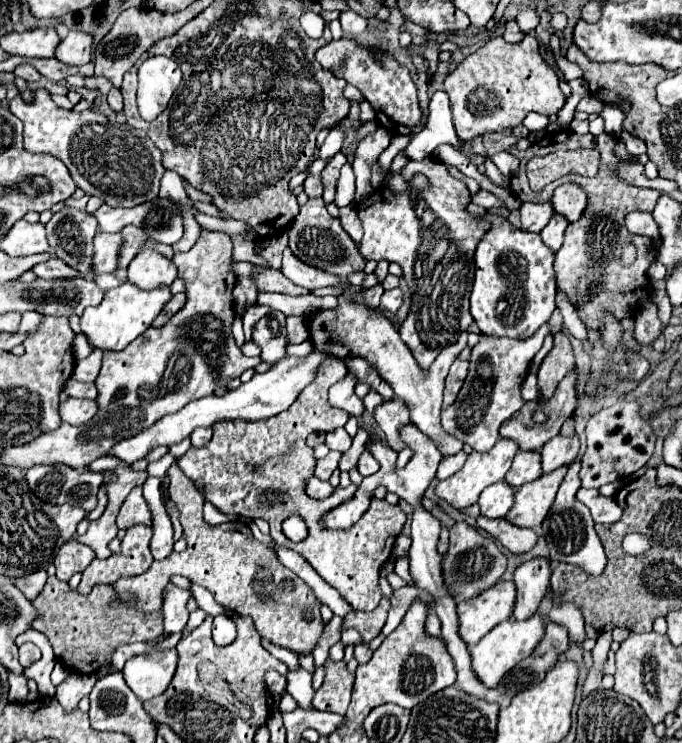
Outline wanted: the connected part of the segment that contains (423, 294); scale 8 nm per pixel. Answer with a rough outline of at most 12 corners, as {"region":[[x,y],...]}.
{"region":[[437,156],[355,206],[367,260],[403,268],[401,340],[427,370],[473,322],[487,224]]}

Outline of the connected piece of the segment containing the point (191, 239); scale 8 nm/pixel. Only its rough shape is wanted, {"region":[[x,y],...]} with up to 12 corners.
{"region":[[193,216],[185,220],[185,234],[173,244],[175,252],[193,248],[203,232]]}

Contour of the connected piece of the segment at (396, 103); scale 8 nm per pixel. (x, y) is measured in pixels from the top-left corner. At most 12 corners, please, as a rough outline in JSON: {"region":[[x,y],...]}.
{"region":[[341,38],[325,70],[359,88],[391,134],[419,122],[417,86],[391,56]]}

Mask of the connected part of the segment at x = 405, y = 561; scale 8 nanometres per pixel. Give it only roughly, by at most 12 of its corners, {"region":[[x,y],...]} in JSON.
{"region":[[409,557],[395,561],[394,572],[407,586],[414,581],[409,573]]}

